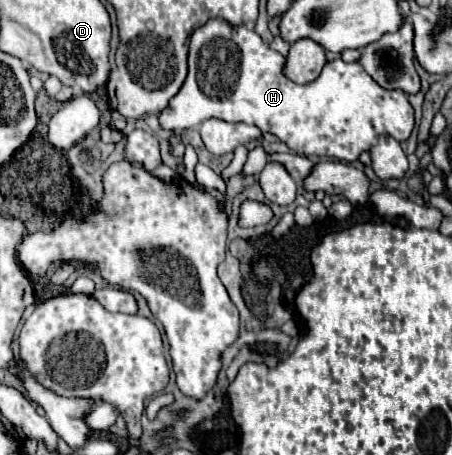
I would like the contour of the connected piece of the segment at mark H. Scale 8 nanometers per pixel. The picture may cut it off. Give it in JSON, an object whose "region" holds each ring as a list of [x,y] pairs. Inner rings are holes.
{"region":[[[211,19],[209,23],[205,23],[203,27],[199,27],[199,29],[193,33],[193,37],[191,37],[189,75],[187,75],[181,91],[171,99],[169,107],[159,115],[159,125],[161,125],[161,129],[167,129],[167,131],[173,131],[173,129],[191,129],[191,127],[195,127],[195,125],[199,125],[199,123],[203,123],[205,119],[211,119],[211,117],[217,117],[217,119],[223,119],[223,121],[229,121],[229,123],[241,121],[241,123],[257,125],[263,133],[269,131],[269,133],[277,135],[283,143],[289,145],[289,149],[293,149],[293,151],[297,151],[297,153],[301,153],[301,155],[337,157],[339,161],[347,161],[347,163],[357,161],[361,151],[369,151],[371,145],[373,145],[375,139],[377,139],[377,133],[379,133],[379,135],[393,135],[397,141],[405,141],[405,139],[411,135],[411,131],[413,131],[413,107],[409,109],[407,95],[405,95],[403,91],[385,91],[385,89],[381,89],[381,87],[365,73],[365,69],[363,69],[359,63],[345,63],[345,61],[341,61],[341,59],[329,61],[329,65],[323,67],[321,75],[319,75],[315,81],[305,83],[305,85],[297,85],[297,83],[289,81],[289,79],[283,75],[283,65],[285,65],[285,57],[283,57],[281,53],[277,53],[277,51],[271,51],[269,45],[265,45],[263,39],[261,39],[255,31],[251,31],[251,29],[247,29],[247,27],[231,27],[229,23],[225,23],[225,21],[221,21],[221,19]]]}

